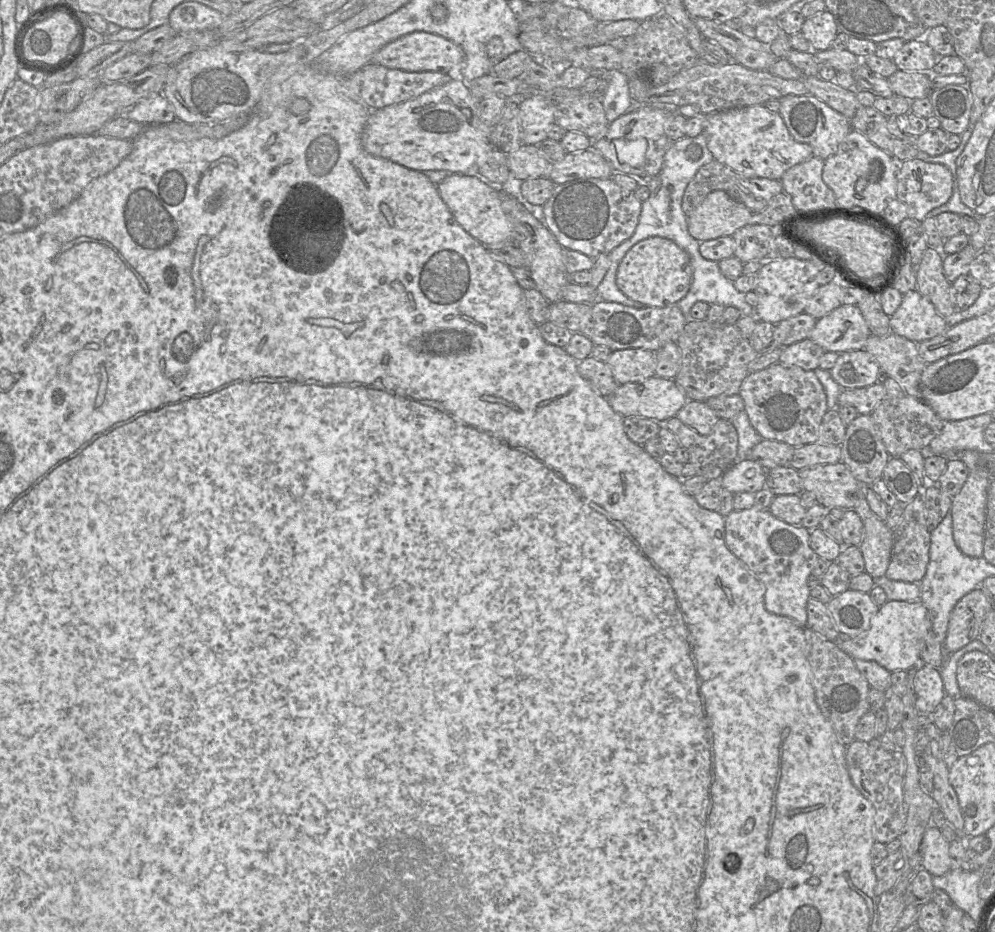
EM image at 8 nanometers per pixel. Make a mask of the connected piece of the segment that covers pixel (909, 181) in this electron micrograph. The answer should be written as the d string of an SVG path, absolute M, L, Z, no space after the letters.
M920 159L898 163L896 198L906 205L908 218L922 222L931 210L950 199L953 191L951 172L943 164L929 163Z

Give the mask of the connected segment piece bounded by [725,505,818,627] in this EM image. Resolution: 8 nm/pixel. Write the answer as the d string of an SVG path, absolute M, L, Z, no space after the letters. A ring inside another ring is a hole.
M753 505L741 511L733 510L725 517L725 542L729 551L762 583L764 605L768 612L786 616L799 625L807 627L807 602L810 598L808 578L818 555L809 545L810 530L802 526L785 523L775 517L769 509Z

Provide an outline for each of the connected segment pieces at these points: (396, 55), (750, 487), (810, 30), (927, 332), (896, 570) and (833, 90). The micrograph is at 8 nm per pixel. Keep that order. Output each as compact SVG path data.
M416 31L385 45L374 55L371 63L406 72L440 72L452 79L460 79L463 61L464 52L460 46L441 36Z
M750 459L734 463L720 478L723 488L735 494L756 493L765 487L766 469Z
M827 10L805 18L801 33L811 44L814 52L830 48L838 34L834 16Z
M919 291L903 295L898 309L890 316L890 330L916 343L929 340L946 331L946 319Z
M917 495L904 505L901 523L893 530L893 547L886 577L894 581L920 583L929 563L930 534L926 526L922 495Z
M802 76L809 94L844 115L849 121L861 105L861 99L851 89L844 89L835 81L825 81L817 76Z

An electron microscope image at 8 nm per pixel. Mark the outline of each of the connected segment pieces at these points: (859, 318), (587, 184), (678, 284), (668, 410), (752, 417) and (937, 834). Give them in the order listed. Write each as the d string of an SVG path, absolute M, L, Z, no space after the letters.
M840 305L817 319L809 339L826 352L843 353L863 350L870 336L860 309L856 305Z
M612 178L576 179L555 185L552 196L537 213L563 248L595 259L633 235L641 206L634 192L621 188Z
M659 236L641 240L631 247L621 260L616 274L616 284L621 292L650 307L675 305L689 291L691 280L689 255L672 240Z
M656 375L639 382L621 384L606 398L622 417L645 417L657 423L665 423L675 417L688 401L674 379Z
M776 363L750 373L743 380L739 395L744 401L744 411L750 424L763 439L784 442L793 447L818 442L828 406L824 388L814 371Z
M930 825L920 845L922 868L933 877L947 874L951 870L949 848L950 843L944 839L941 830Z

